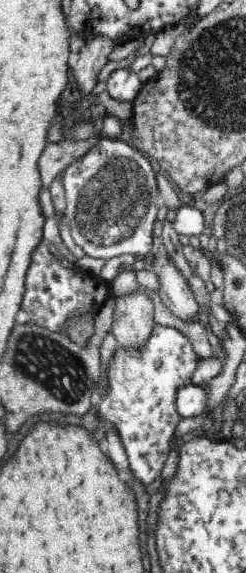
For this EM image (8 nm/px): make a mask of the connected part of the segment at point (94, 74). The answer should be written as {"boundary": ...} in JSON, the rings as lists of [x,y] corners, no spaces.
{"boundary":[[[99,35],[86,39],[79,51],[79,59],[77,59],[75,67],[72,68],[77,89],[83,96],[93,95],[95,87],[99,85],[100,71],[109,62],[108,56],[117,43],[99,37]]]}

